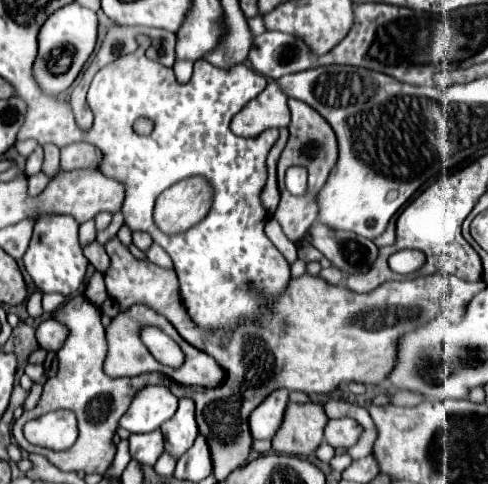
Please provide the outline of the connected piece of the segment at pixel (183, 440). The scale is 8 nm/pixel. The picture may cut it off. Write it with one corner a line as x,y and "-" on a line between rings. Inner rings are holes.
179,399
177,413
161,425
165,435
165,453
173,459
179,459
195,441
197,437
197,423
195,423
195,405
191,399

